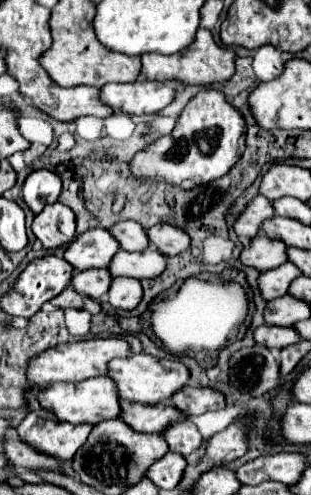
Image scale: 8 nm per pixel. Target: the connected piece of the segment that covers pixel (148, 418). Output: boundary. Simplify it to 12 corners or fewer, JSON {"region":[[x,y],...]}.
{"region":[[121,401],[121,419],[141,433],[159,433],[187,419],[171,403]]}

